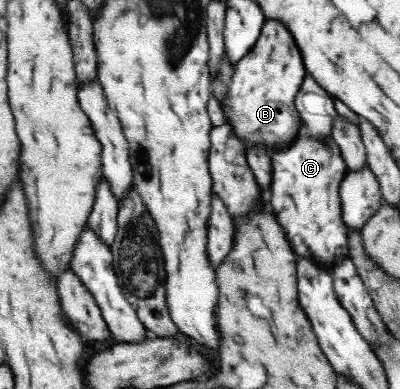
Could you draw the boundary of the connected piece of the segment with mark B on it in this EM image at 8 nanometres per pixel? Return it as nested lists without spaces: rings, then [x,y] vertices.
[[[267,19],[255,48],[236,64],[230,93],[224,100],[226,121],[234,127],[234,133],[244,143],[246,152],[250,151],[252,145],[266,145],[276,152],[295,140],[303,127],[294,108],[294,96],[306,71],[303,55],[290,31],[280,19]]]

